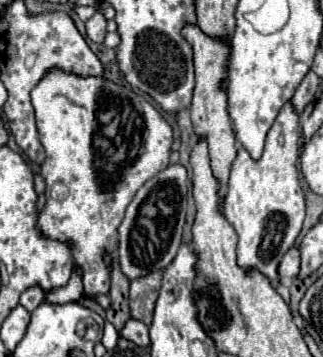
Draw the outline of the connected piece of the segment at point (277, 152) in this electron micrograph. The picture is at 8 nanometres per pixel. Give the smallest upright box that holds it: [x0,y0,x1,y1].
[223,102,305,280]

